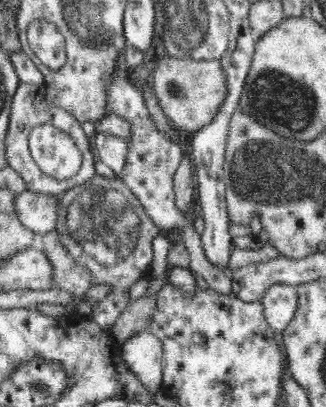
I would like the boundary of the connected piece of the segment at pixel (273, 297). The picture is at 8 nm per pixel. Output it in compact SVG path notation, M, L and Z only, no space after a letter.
M273 284L261 300L264 317L275 332L283 332L294 318L298 304L297 287Z

